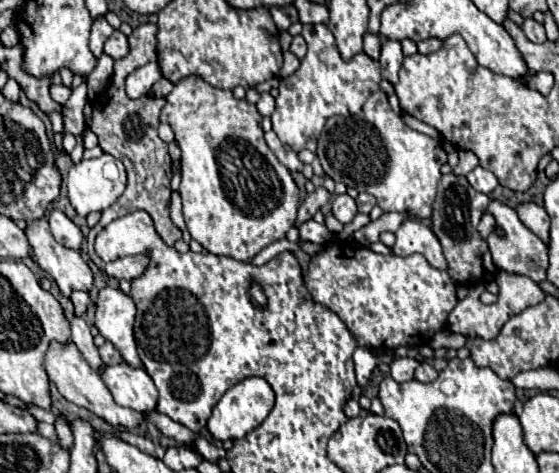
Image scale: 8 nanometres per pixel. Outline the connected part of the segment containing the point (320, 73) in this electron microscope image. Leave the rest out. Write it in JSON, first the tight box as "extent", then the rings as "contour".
{"extent":[271,25,379,153],"contour":[[[303,25],[301,35],[305,37],[309,51],[299,69],[287,79],[281,79],[275,111],[271,115],[273,131],[297,153],[303,149],[315,151],[317,139],[329,117],[359,113],[367,97],[379,89],[379,63],[365,53],[355,55],[349,63],[343,61],[327,25]]]}

